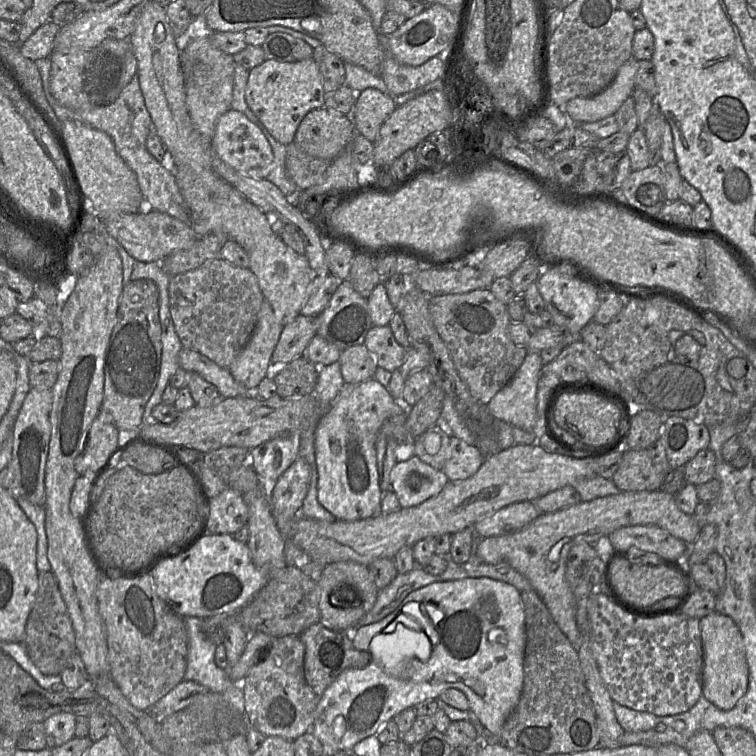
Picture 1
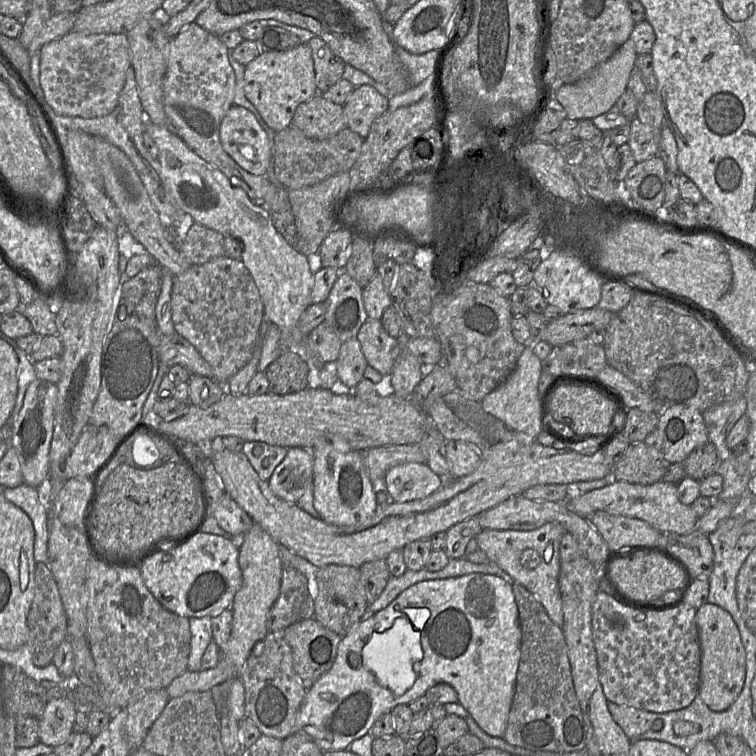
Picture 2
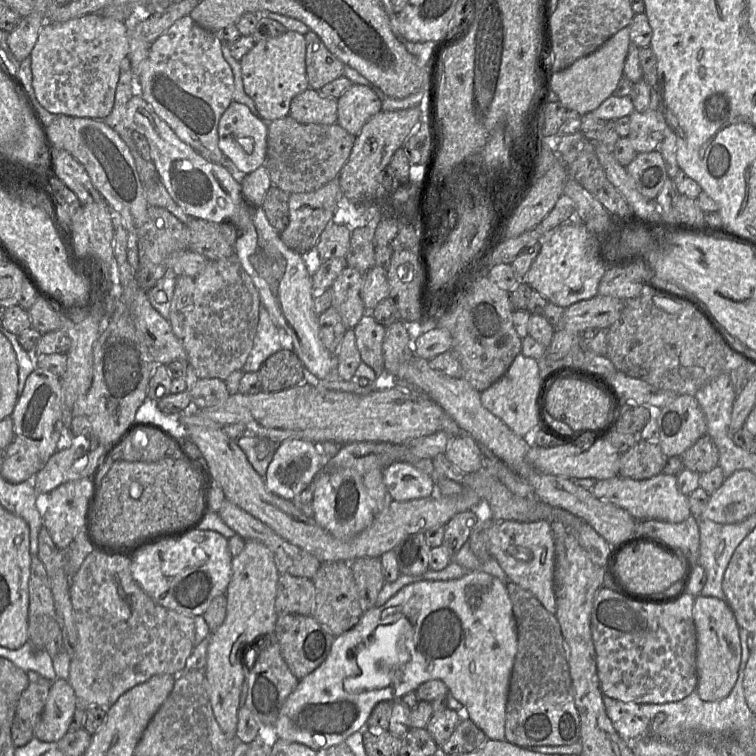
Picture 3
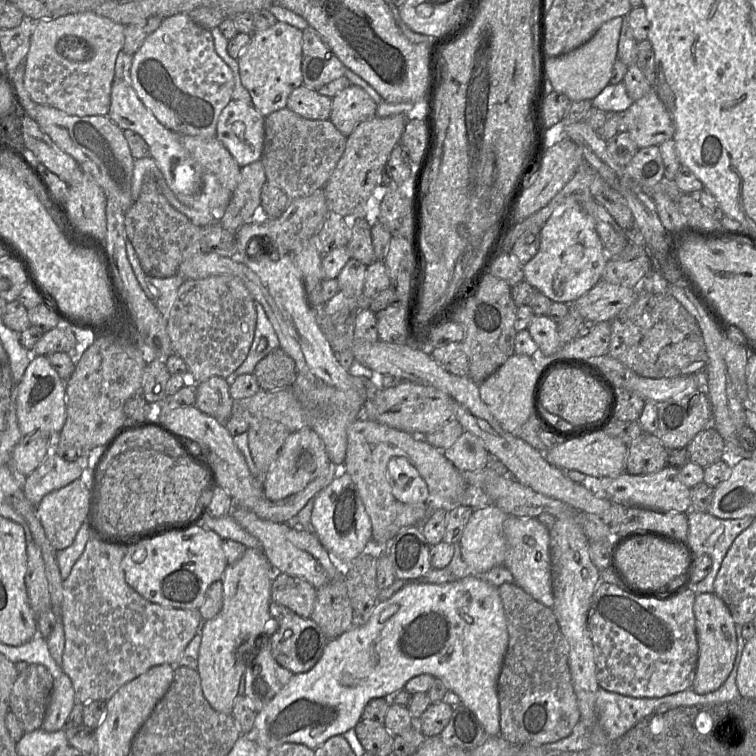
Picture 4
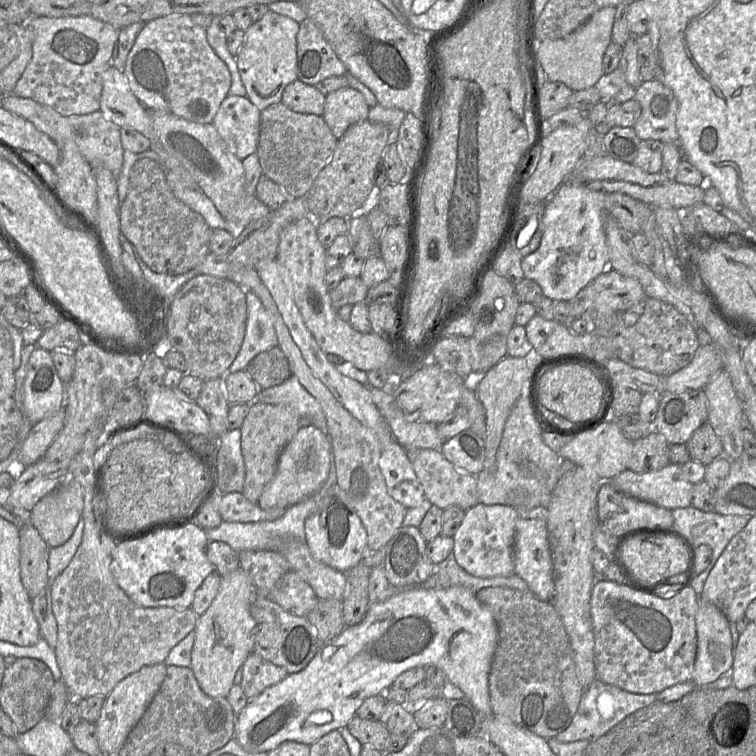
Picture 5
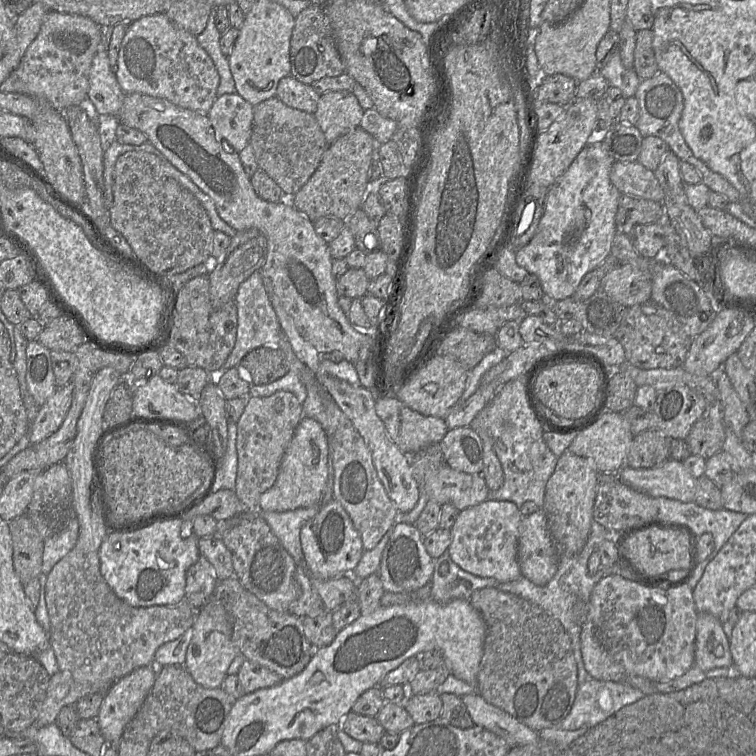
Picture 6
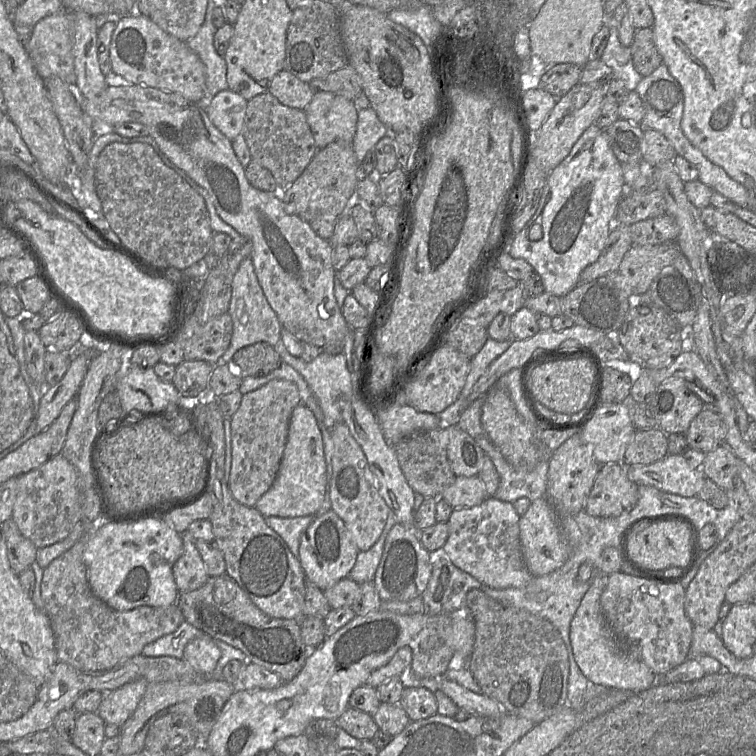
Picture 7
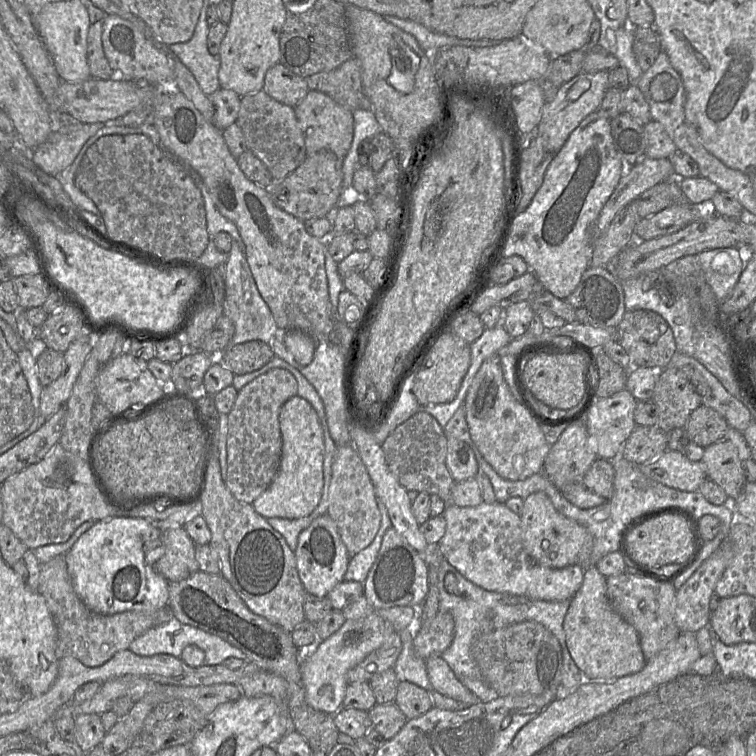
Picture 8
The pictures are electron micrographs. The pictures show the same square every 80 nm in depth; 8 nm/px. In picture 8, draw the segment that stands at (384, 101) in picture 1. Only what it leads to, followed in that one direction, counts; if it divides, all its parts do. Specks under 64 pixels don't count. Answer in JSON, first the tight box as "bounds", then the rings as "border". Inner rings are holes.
{"bounds":[294,90,353,160],"border":[[[309,90],[306,97],[294,107],[294,111],[304,134],[308,155],[321,150],[330,150],[339,160],[344,160],[353,138],[353,111],[339,105],[327,94],[316,90]]]}

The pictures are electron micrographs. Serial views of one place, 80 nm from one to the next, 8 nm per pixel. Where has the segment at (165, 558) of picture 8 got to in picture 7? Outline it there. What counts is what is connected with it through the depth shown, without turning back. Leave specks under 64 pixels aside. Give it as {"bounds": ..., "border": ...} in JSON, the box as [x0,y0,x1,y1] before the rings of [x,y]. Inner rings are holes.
{"bounds":[172,531,209,594],"border":[[[188,531],[181,533],[181,536],[183,553],[172,569],[179,594],[200,588],[209,578],[201,556],[195,547],[195,539]]]}

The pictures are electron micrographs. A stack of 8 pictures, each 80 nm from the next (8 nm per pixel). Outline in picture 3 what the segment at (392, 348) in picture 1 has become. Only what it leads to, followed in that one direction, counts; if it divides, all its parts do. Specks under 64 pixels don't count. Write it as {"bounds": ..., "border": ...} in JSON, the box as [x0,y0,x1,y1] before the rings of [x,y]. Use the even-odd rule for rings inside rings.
{"bounds":[353,312,386,373],"border":[[[366,312],[353,330],[362,361],[376,373],[386,372],[382,348],[386,328]]]}

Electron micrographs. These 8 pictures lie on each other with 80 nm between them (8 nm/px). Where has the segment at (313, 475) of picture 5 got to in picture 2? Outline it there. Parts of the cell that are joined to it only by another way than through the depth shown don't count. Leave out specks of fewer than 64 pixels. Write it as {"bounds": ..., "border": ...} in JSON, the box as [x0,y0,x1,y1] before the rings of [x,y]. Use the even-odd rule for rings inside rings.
{"bounds":[268,447,313,503],"border":[[[290,447],[284,459],[274,469],[268,484],[271,491],[279,498],[297,503],[313,481],[313,455],[309,449]]]}

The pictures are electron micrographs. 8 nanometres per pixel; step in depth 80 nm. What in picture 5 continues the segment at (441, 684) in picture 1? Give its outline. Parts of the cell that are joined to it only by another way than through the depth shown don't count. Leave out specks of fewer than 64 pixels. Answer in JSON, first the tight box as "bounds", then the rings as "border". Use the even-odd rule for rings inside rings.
{"bounds":[233,586,498,753],"border":[[[452,586],[435,589],[413,588],[409,591],[399,593],[384,602],[370,604],[360,623],[354,626],[345,627],[339,636],[328,643],[323,644],[304,669],[297,673],[288,674],[281,682],[268,687],[255,698],[248,700],[246,706],[235,715],[233,739],[235,739],[243,749],[252,753],[268,753],[278,745],[287,741],[299,742],[310,746],[325,734],[333,730],[347,727],[347,724],[356,715],[357,709],[362,705],[365,699],[371,696],[384,694],[401,673],[417,666],[436,666],[441,669],[444,672],[447,681],[457,686],[464,693],[465,698],[471,703],[474,709],[483,718],[489,717],[493,714],[489,697],[489,672],[497,643],[498,628],[494,617],[491,611],[476,598],[476,593],[473,591],[461,586]]]}

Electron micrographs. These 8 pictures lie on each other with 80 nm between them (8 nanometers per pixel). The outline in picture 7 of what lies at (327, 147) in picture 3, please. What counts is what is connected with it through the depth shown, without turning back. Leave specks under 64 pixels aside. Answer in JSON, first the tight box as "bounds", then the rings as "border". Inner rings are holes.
{"bounds":[243,92,319,188],"border":[[[269,92],[247,101],[243,136],[252,160],[272,173],[279,188],[287,188],[297,180],[319,150],[304,111],[283,105]]]}

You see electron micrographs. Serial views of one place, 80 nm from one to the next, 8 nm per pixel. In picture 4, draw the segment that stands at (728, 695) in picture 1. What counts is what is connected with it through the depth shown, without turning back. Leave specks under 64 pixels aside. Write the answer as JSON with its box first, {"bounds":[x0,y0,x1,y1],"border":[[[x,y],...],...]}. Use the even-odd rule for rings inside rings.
{"bounds":[692,593,738,694],"border":[[[714,593],[697,594],[693,606],[698,639],[698,660],[692,689],[698,694],[718,690],[733,669],[738,652],[736,623],[726,603]]]}

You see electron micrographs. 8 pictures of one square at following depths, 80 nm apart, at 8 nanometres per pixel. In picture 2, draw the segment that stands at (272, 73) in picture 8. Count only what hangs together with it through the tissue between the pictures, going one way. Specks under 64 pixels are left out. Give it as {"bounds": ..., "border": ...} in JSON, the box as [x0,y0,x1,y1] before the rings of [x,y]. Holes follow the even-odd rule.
{"bounds":[292,93,347,139],"border":[[[321,93],[301,103],[295,110],[292,125],[307,137],[327,139],[347,127],[343,106],[324,99]]]}

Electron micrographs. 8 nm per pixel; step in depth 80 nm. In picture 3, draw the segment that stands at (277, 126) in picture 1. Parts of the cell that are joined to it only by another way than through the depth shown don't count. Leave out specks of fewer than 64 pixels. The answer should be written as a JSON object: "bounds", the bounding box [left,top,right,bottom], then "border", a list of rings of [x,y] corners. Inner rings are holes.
{"bounds":[239,30,309,122],"border":[[[288,30],[280,36],[255,43],[254,47],[239,61],[244,90],[254,101],[264,121],[271,122],[290,115],[292,99],[309,88],[305,56],[304,35]]]}

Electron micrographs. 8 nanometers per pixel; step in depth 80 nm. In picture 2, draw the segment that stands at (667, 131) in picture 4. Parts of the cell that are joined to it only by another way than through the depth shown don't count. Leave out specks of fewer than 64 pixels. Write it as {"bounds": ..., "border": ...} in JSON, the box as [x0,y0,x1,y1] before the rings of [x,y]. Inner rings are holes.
{"bounds":[628,117,661,163],"border":[[[638,117],[631,120],[630,126],[628,144],[636,163],[658,155],[661,130],[642,123]]]}

